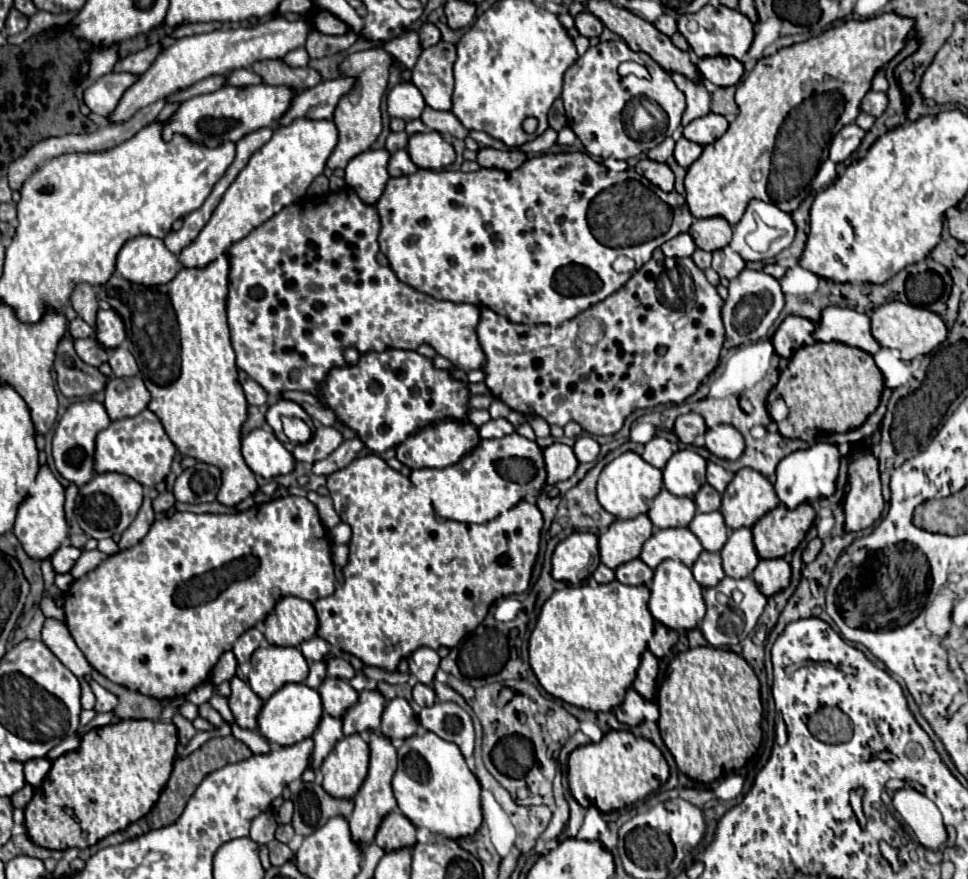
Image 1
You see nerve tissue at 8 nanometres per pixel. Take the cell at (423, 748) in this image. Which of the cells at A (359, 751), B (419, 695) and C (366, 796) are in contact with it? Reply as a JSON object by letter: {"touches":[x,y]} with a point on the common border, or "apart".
{"A":"apart","B":"apart","C":{"touches":[392,779]}}

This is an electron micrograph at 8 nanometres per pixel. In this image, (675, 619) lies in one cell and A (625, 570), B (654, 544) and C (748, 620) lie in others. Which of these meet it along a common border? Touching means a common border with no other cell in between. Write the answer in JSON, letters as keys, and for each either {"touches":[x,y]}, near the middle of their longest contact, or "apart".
{"A":{"touches":[652,577]},"B":{"touches":[675,559]},"C":{"touches":[705,607]}}

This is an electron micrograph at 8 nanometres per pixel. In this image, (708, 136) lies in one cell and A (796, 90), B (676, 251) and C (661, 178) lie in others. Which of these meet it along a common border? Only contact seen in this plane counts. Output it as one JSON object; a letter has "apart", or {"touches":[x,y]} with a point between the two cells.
{"A":{"touches":[718,137]},"B":"apart","C":"apart"}

